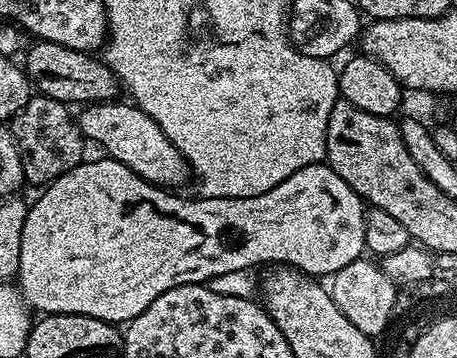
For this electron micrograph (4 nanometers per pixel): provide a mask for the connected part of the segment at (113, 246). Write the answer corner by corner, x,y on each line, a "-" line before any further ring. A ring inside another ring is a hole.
102,157
103,159
95,159
84,161
78,167
69,169
69,173
65,173
61,177
57,177
52,183
46,184
42,188
43,191
39,195
39,200
34,204
33,202
27,208
27,216
25,217
25,229
21,233
21,257
19,258
19,273
17,276
17,284
19,283
19,291
23,294
23,299
32,307
33,310
39,311
43,315
84,315
85,317
97,317
106,323
113,323
116,325
126,325
135,319
141,313
145,313
145,309
149,309
149,305
153,305
153,301
157,301
157,297
161,297
161,293
169,293
169,289
177,289
181,285
189,285
190,283
202,283
204,285
210,284
213,277
221,277
221,273
237,273
238,271
250,272
251,267
259,267
262,263
266,265
282,265
284,267
295,267
298,271
302,271
305,275
312,277
330,277
336,275
341,269
345,269
345,265
349,265
353,261
361,258
365,251
365,229
363,228
363,220
365,218
364,212
359,211
339,211
339,191
341,192
341,184
337,173
328,167
326,162
314,163
313,165
305,165
305,169
297,169
297,173
293,173
289,177
285,177
285,181
281,181
281,185
273,185
273,189
269,189
269,193
261,193
257,197
213,197
212,199
204,199
202,197
194,197
195,199
182,199
181,196
175,195
174,190
166,187
157,187
150,183
147,179
142,179
137,173
133,173
133,169
129,169
125,165
121,165
121,161
112,159
110,157

